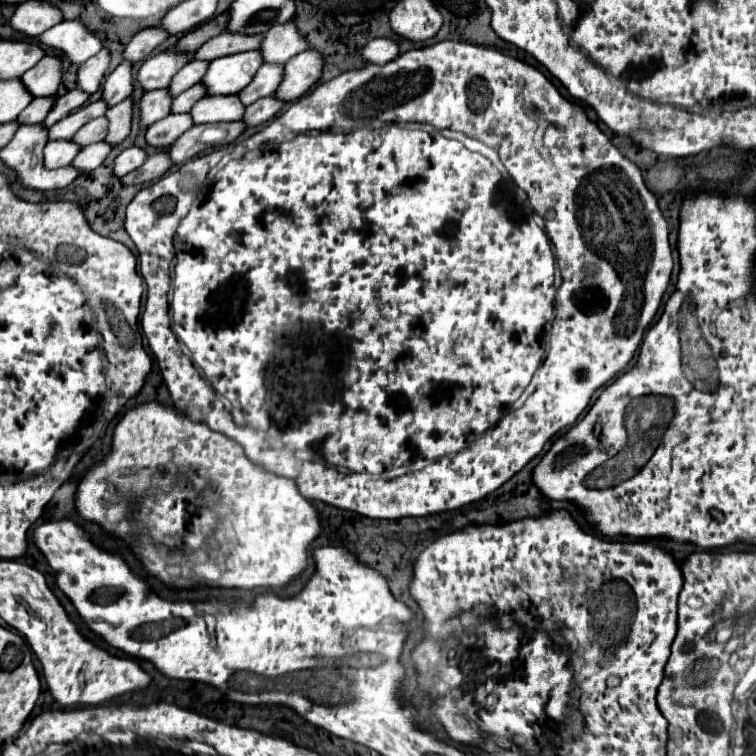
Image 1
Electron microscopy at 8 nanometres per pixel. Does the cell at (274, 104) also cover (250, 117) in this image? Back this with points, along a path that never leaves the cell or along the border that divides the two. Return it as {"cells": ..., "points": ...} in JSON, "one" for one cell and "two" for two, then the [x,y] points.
{"cells":"one","points":[[256,118]]}

